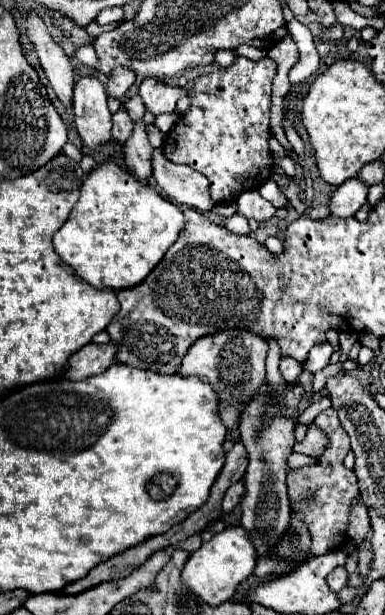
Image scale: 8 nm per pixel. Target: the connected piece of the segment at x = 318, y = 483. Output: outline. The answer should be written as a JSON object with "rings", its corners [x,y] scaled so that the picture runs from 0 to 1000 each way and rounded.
{"rings":[[[865,663],[839,667],[818,680],[818,693],[829,693],[849,709],[849,725],[839,738],[823,745],[823,754],[787,758],[766,764],[745,764],[745,807],[756,816],[756,833],[782,839],[808,868],[808,904],[849,901],[865,894],[886,894],[906,885],[901,859],[906,859],[906,833],[917,816],[938,816],[927,774],[917,764],[891,758],[891,745],[906,735],[906,706],[886,696],[886,683]]]}

